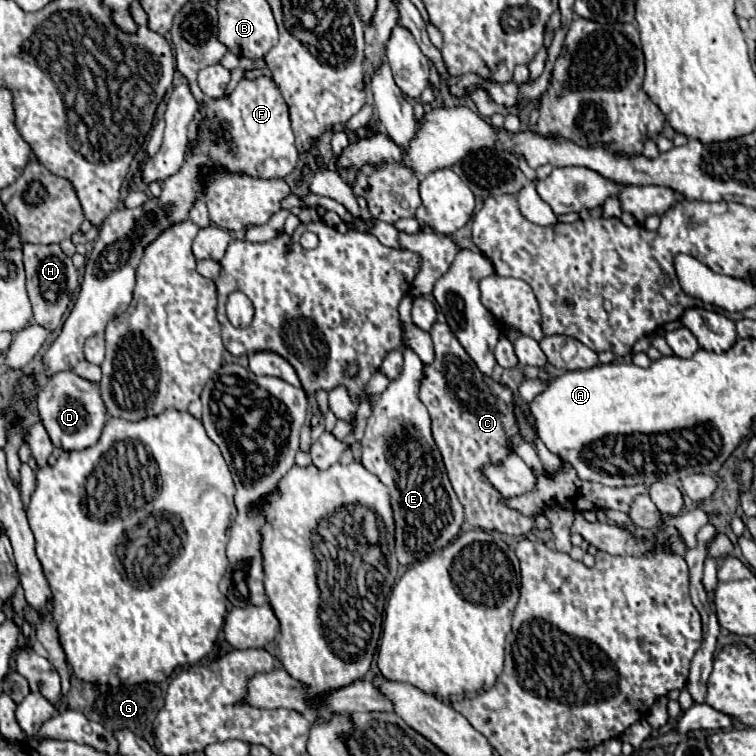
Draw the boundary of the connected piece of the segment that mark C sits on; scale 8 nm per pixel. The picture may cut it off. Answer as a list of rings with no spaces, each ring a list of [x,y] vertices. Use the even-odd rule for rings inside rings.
[[[435,323],[435,325],[433,325],[433,327],[431,327],[431,337],[433,337],[433,345],[435,345],[435,359],[433,359],[433,363],[429,363],[429,365],[425,365],[425,367],[423,367],[423,379],[421,379],[421,387],[419,387],[419,399],[421,399],[421,403],[423,403],[423,405],[425,405],[425,407],[427,407],[427,411],[429,411],[429,415],[431,415],[431,433],[433,433],[433,439],[435,439],[435,443],[437,443],[437,447],[439,447],[439,451],[441,451],[441,455],[443,455],[443,463],[445,463],[445,469],[447,469],[447,475],[449,475],[449,481],[451,481],[451,485],[453,485],[453,489],[455,489],[455,493],[457,493],[457,497],[459,497],[459,501],[461,501],[461,505],[463,505],[463,507],[465,507],[465,521],[467,521],[467,523],[469,523],[469,525],[473,525],[473,527],[481,527],[481,529],[485,529],[485,531],[499,531],[499,533],[505,533],[505,535],[515,535],[515,537],[521,537],[521,535],[527,535],[527,533],[531,533],[531,529],[533,529],[533,527],[535,527],[535,519],[533,519],[533,517],[527,517],[527,515],[523,515],[523,513],[519,513],[519,511],[517,511],[517,509],[511,509],[511,507],[507,507],[507,505],[505,505],[505,497],[503,497],[503,495],[501,495],[501,493],[499,493],[499,491],[497,491],[497,489],[495,489],[495,487],[493,487],[493,485],[491,485],[491,483],[489,483],[489,481],[487,481],[487,477],[485,477],[485,475],[483,475],[483,467],[485,467],[485,465],[501,465],[501,463],[503,463],[503,461],[505,461],[505,459],[507,459],[507,455],[509,455],[509,453],[511,453],[511,437],[515,437],[515,435],[519,435],[519,425],[517,425],[517,417],[515,417],[515,405],[513,405],[513,403],[515,403],[515,401],[513,401],[513,391],[511,391],[511,389],[509,389],[509,387],[507,387],[507,385],[503,385],[503,383],[497,383],[497,381],[493,381],[493,379],[491,379],[491,377],[485,377],[485,375],[483,375],[483,373],[481,373],[481,371],[479,371],[479,369],[477,369],[477,365],[475,365],[475,361],[473,361],[473,359],[471,359],[471,357],[469,357],[469,355],[467,355],[467,351],[465,351],[465,349],[463,349],[463,347],[461,347],[461,343],[459,343],[459,341],[457,341],[457,337],[455,337],[455,335],[453,335],[453,331],[451,331],[451,329],[449,329],[449,325],[447,325],[447,323]],[[449,337],[455,337],[455,357],[453,357],[453,347],[449,347],[449,343],[451,343],[451,341],[445,341],[445,339],[449,339]]]

